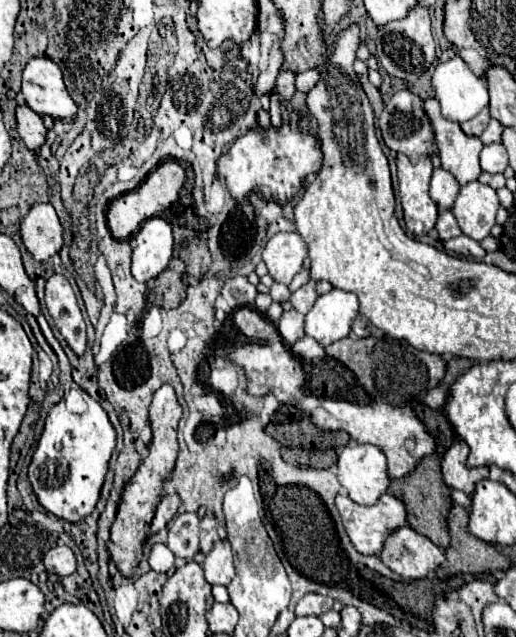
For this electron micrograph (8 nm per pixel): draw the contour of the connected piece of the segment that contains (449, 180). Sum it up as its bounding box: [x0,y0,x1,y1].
[431,167,459,207]

